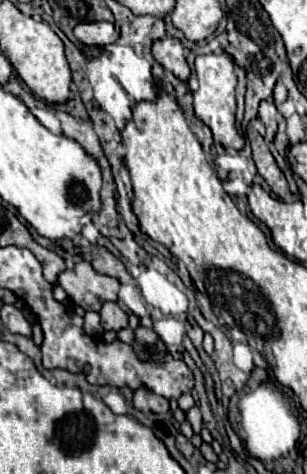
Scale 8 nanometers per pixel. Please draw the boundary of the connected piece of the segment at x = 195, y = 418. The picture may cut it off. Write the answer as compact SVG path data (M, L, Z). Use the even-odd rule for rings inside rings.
M198 407L188 409L188 411L186 411L186 419L188 419L188 423L192 425L194 433L200 433L200 429L202 429L202 415L200 415L200 409L198 409Z

